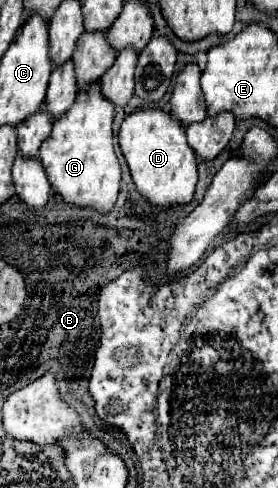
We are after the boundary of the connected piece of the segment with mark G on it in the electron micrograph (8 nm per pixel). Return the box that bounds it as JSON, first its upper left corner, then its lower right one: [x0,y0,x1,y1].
[38,81,120,213]

